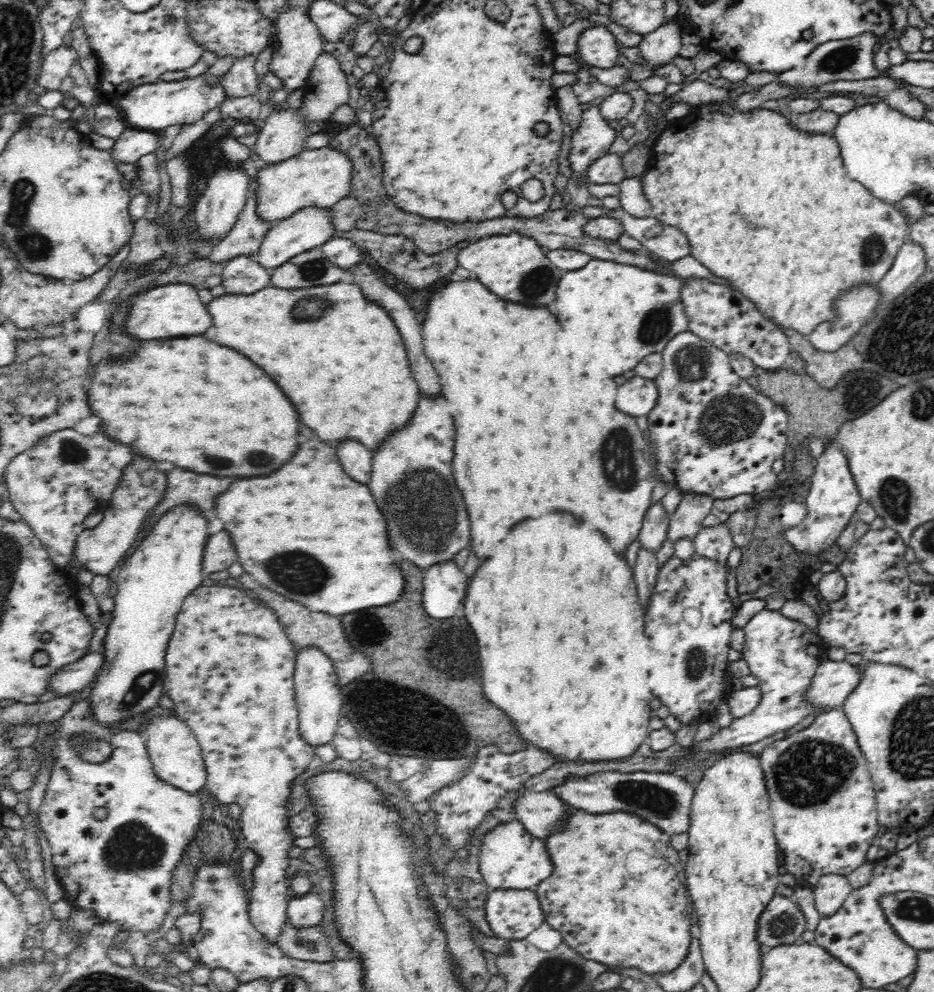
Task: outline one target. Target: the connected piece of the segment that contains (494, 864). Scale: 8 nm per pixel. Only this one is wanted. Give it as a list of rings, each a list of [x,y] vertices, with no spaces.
[[[516,817],[496,824],[478,840],[479,873],[491,889],[535,889],[550,874],[552,864],[544,840],[529,834]]]

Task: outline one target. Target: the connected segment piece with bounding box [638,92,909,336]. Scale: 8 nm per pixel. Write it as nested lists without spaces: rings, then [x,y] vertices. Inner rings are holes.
[[[729,92],[725,99],[700,103],[695,105],[686,117],[666,122],[664,124],[666,131],[659,132],[655,136],[646,171],[638,179],[642,185],[644,196],[652,205],[652,216],[684,231],[692,243],[692,256],[704,264],[714,275],[730,281],[738,291],[745,294],[745,297],[756,303],[756,307],[765,317],[776,318],[781,326],[787,326],[790,330],[808,336],[822,322],[834,318],[832,302],[838,293],[860,281],[880,282],[892,266],[895,256],[907,237],[909,230],[906,223],[907,218],[895,205],[876,198],[866,186],[862,186],[862,183],[850,178],[836,133],[803,129],[794,120],[795,115],[786,116],[784,112],[780,112],[780,109],[762,106],[740,107],[738,105],[740,96],[742,94],[738,94],[738,92]]]

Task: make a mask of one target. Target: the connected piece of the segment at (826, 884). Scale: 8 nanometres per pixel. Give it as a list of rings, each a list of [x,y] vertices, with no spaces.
[[[838,873],[821,876],[819,882],[812,888],[822,915],[836,912],[853,891],[848,877]]]

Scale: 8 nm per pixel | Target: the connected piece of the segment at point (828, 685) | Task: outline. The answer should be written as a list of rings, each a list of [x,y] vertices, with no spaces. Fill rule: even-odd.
[[[845,660],[821,661],[810,679],[810,684],[803,690],[803,702],[812,712],[823,713],[840,709],[858,681],[857,668]]]

